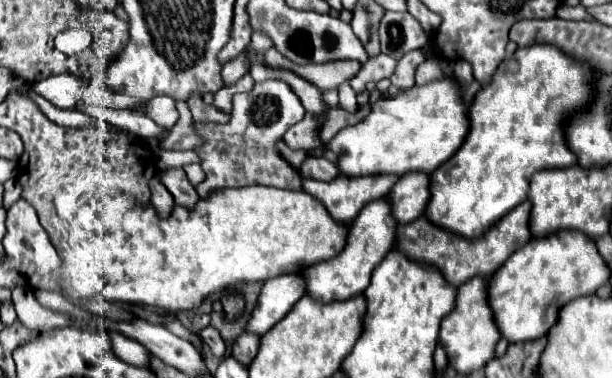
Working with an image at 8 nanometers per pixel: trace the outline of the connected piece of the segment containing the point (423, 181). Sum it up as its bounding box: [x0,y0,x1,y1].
[389,172,431,224]

